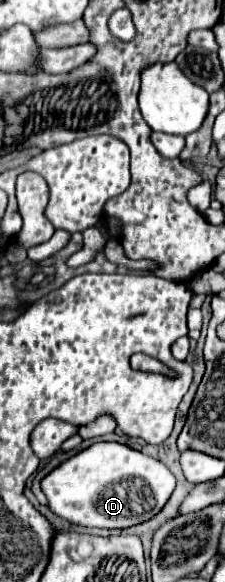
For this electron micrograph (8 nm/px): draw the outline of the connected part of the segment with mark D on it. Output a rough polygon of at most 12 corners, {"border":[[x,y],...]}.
{"border":[[95,443],[41,489],[55,515],[125,529],[175,489],[165,465]]}

